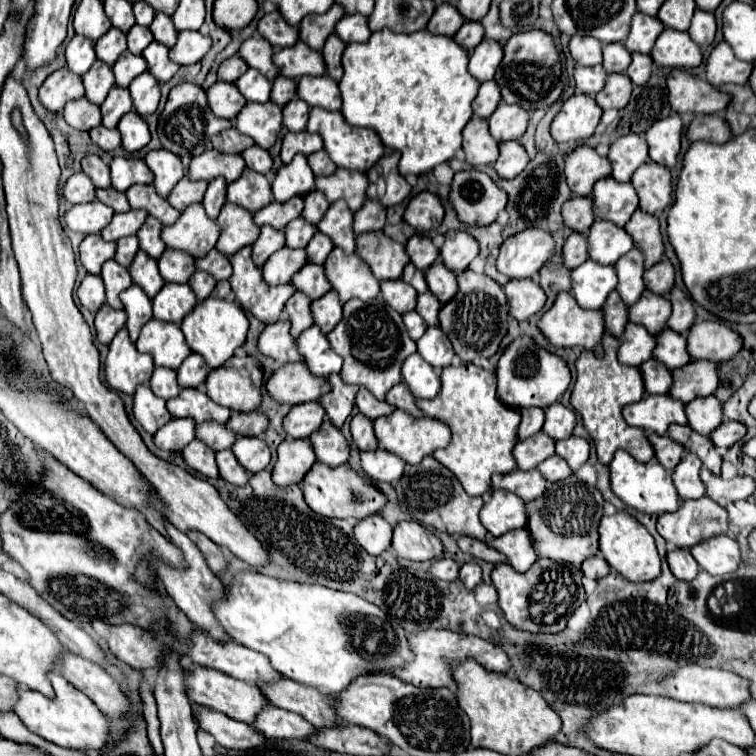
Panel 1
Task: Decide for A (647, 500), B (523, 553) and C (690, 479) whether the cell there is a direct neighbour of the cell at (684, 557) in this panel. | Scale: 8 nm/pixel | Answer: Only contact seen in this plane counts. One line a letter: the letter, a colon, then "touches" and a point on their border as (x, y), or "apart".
A: apart
B: apart
C: apart

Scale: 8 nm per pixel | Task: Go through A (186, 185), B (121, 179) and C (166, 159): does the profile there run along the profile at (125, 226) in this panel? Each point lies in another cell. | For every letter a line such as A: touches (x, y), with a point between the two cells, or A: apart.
A: apart
B: apart
C: apart

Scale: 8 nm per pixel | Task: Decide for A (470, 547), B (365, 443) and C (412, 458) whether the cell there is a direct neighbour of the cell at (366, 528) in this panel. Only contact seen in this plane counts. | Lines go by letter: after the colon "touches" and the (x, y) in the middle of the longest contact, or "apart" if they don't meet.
A: apart
B: apart
C: apart

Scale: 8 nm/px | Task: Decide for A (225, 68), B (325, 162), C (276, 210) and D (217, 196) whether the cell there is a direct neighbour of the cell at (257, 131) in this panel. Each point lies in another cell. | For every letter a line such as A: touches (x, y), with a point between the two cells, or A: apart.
A: apart
B: apart
C: apart
D: apart

